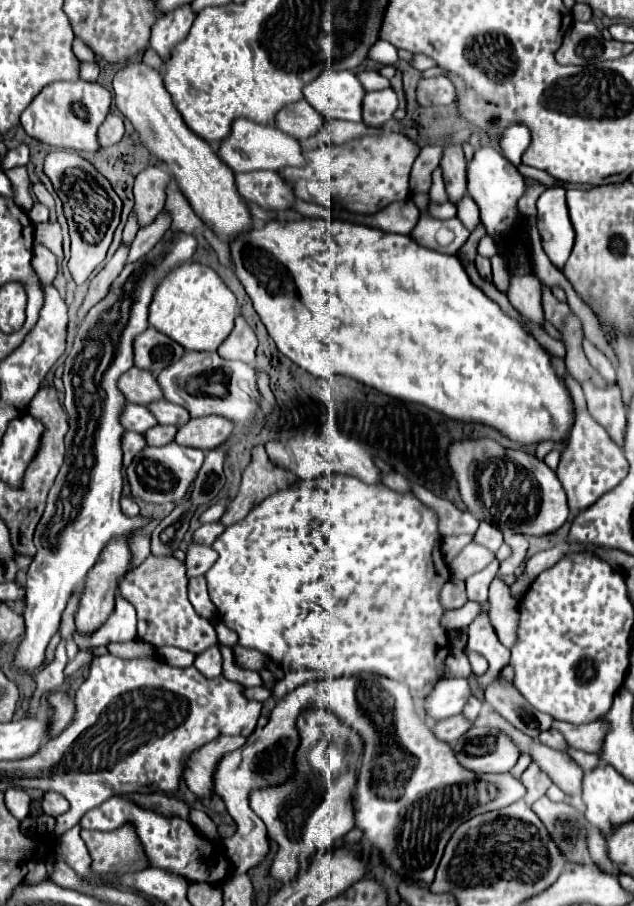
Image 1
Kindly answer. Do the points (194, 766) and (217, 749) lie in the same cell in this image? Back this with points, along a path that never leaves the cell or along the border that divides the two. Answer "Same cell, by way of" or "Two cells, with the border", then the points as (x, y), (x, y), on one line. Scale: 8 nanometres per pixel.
Same cell, by way of (203, 753)

